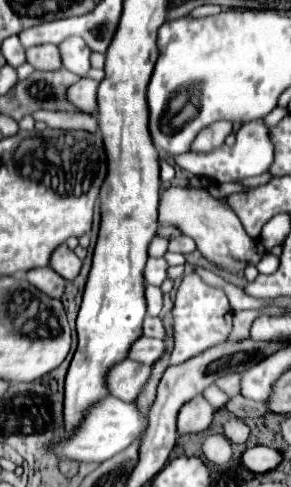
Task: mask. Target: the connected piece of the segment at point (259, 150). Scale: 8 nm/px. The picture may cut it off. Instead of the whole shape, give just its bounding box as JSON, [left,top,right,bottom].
[174,120,274,184]

